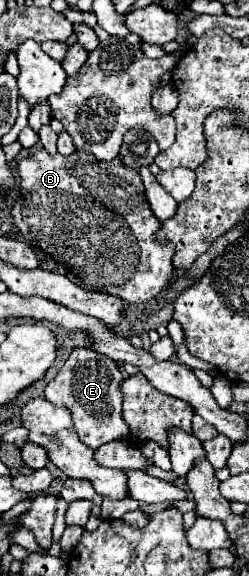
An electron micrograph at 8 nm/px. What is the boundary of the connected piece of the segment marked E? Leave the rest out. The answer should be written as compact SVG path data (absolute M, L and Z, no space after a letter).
M76 348L64 362L58 376L46 386L46 400L54 406L64 406L72 412L72 422L78 438L90 446L100 448L112 440L128 438L128 424L122 420L122 384L124 376L118 364L90 348Z

